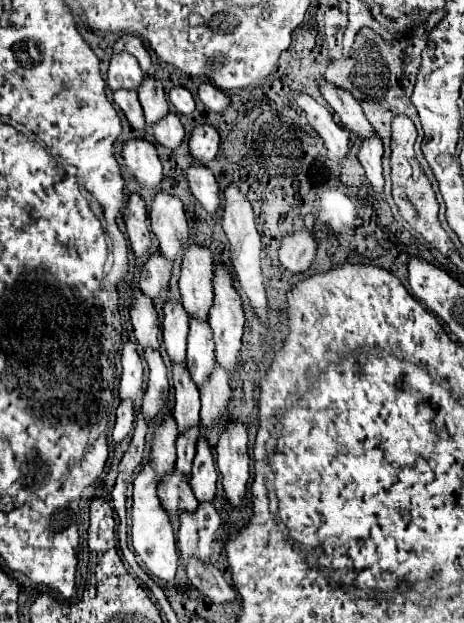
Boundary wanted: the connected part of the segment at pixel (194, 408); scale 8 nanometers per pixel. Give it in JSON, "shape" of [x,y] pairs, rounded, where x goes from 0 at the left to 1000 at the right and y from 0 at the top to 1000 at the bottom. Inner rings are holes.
{"shape":[[[375,589],[375,624],[379,624],[379,647],[375,647],[375,673],[384,692],[397,695],[414,685],[431,682],[431,640],[427,624],[414,615],[405,596],[397,589]]]}

